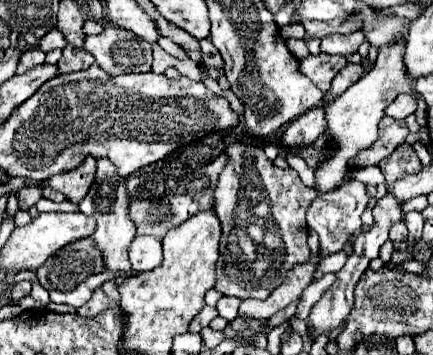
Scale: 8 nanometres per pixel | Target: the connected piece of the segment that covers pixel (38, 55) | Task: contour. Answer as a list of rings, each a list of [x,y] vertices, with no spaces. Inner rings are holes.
[[[29,50],[29,52],[23,52],[21,58],[19,58],[19,64],[17,64],[17,74],[23,74],[27,72],[29,68],[33,66],[39,66],[45,62],[45,52],[41,50]]]

